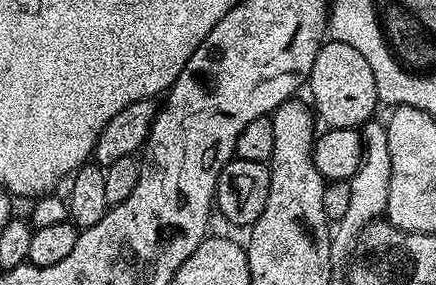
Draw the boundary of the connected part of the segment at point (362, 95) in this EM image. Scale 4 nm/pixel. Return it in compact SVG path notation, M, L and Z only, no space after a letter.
M334 41L324 42L317 57L313 61L313 69L309 80L313 111L320 120L327 122L328 128L354 127L362 128L372 118L375 103L380 102L377 85L373 81L373 69L369 69L369 61L353 45L345 45Z

